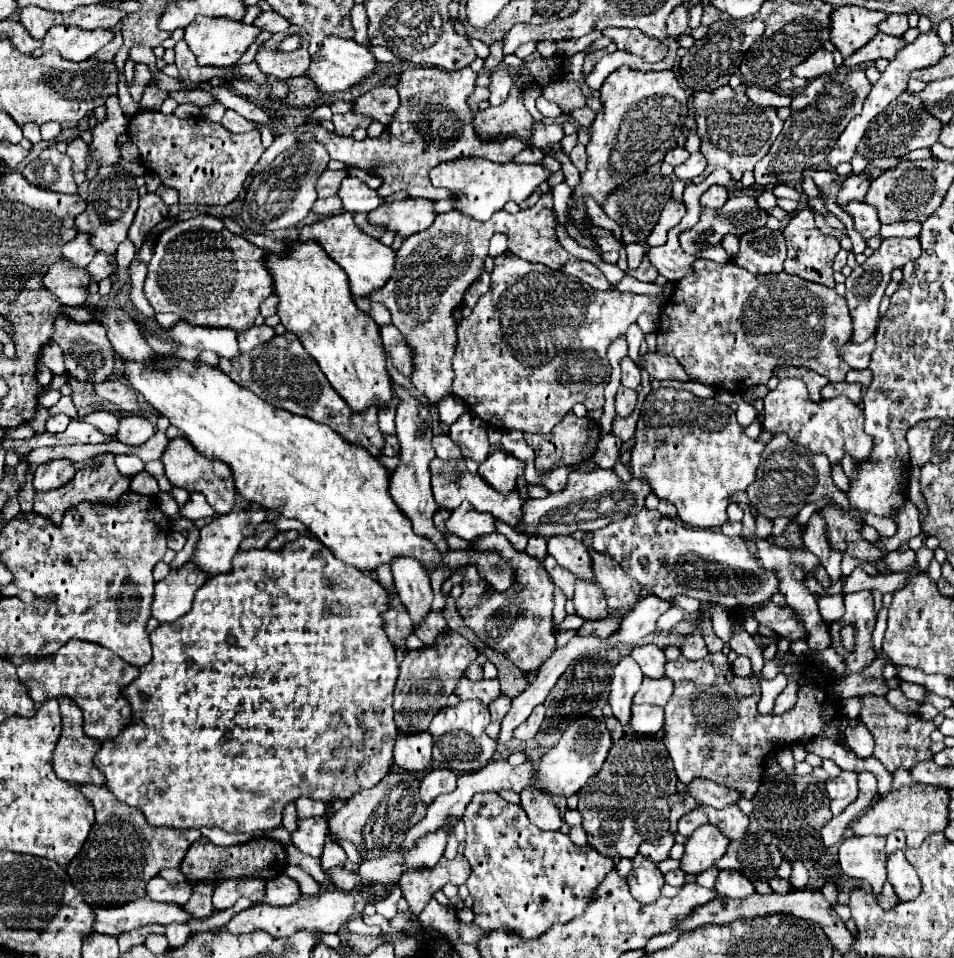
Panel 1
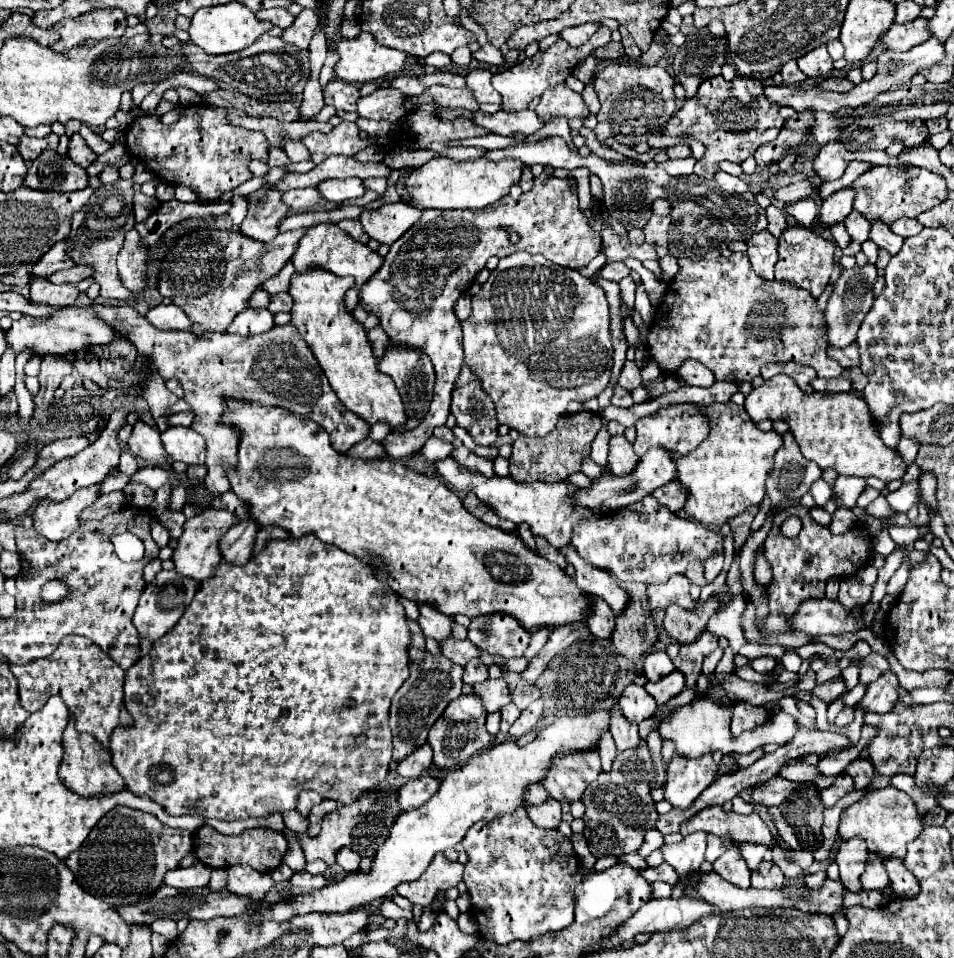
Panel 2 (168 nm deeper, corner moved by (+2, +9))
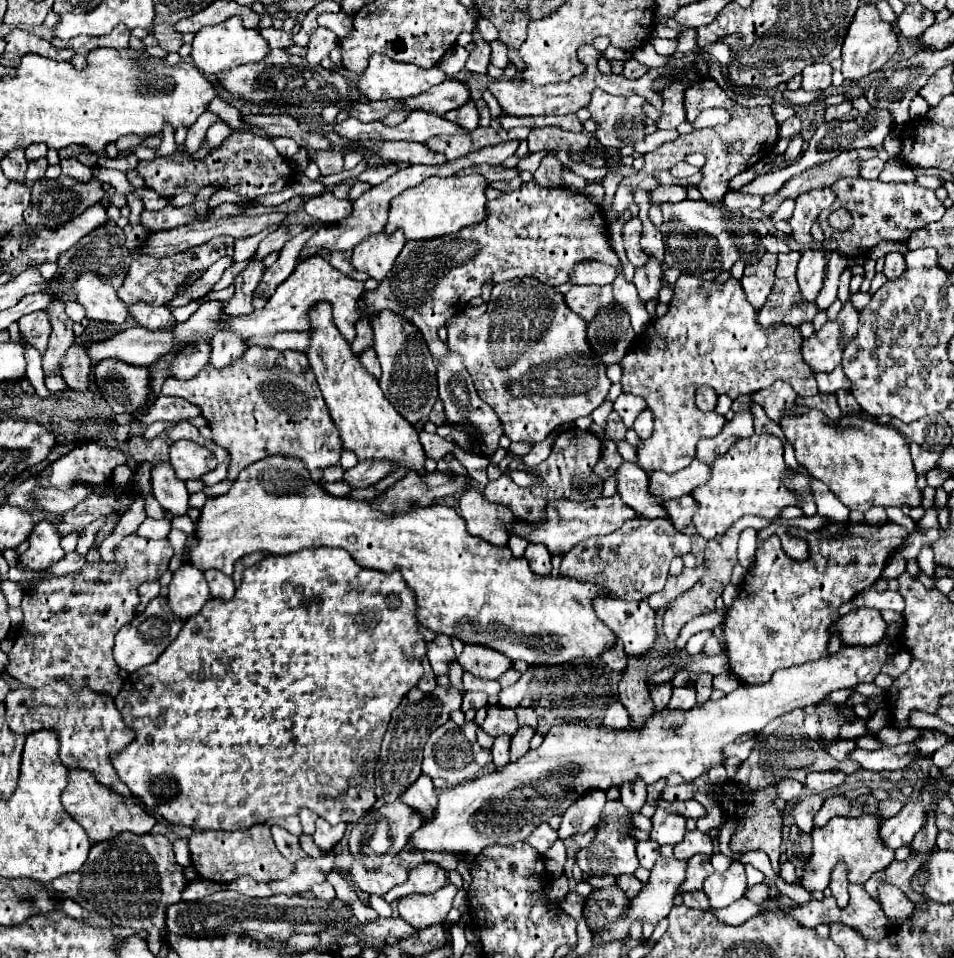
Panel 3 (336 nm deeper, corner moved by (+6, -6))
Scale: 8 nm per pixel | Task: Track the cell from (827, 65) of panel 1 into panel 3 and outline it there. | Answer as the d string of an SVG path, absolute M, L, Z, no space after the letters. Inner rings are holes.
M809 65L803 69L803 89L817 91L831 87L831 65Z

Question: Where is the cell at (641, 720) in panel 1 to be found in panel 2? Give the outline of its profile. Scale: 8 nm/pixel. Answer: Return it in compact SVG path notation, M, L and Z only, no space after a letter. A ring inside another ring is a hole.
M629 684L623 690L619 704L621 704L621 712L625 714L625 718L635 724L651 718L657 710L657 702L653 700L653 696L649 696L649 692L645 692L645 688L637 684Z

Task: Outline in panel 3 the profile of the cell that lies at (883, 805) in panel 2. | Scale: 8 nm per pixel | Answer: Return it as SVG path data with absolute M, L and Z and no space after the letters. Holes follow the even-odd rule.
M861 815L861 817L833 817L825 827L815 827L811 831L813 851L805 863L805 871L801 877L801 887L809 893L825 891L829 885L831 869L837 863L847 865L849 883L863 885L873 873L885 869L893 861L893 849L885 847L879 839L879 819L875 815Z

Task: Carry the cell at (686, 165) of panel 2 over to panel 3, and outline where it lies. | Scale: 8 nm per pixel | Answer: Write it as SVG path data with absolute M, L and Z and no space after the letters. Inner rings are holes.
M659 185L651 193L651 203L661 205L661 203L679 203L687 197L687 189L679 185Z

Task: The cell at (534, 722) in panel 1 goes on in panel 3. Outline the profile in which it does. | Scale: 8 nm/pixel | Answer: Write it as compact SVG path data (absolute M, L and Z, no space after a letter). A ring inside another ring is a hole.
M521 727L513 737L511 737L511 761L517 761L529 751L529 741L533 737L531 727Z

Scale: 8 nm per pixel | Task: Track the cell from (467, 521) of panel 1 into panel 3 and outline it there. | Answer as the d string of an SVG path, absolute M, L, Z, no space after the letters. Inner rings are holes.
M467 487L459 499L459 509L467 521L467 531L493 545L505 547L511 535L511 525L517 521L513 511L503 503L489 503L485 495L475 487Z

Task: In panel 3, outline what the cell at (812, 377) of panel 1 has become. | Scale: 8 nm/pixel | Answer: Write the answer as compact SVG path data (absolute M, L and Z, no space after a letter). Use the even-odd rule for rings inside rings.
M777 381L777 383L773 383L773 387L761 389L761 391L753 393L751 399L753 399L753 403L757 403L757 405L761 405L765 409L769 419L779 423L783 415L795 413L797 393L787 383Z

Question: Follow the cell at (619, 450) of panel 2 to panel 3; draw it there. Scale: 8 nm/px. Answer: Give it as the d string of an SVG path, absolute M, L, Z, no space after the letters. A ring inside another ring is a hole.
M623 463L617 471L617 493L621 495L623 503L635 509L637 517L643 519L669 519L665 511L665 503L653 499L649 493L649 475L641 471L635 463Z

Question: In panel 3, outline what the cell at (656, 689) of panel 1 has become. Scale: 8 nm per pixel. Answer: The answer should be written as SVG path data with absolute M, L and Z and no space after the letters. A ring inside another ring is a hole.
M673 687L673 697L665 711L687 711L693 709L695 705L697 705L695 687Z

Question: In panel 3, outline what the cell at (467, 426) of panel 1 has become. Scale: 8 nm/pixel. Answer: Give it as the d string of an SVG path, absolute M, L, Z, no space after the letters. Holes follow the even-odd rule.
M449 351L449 355L445 355L445 359L441 359L437 363L437 381L439 381L439 399L445 405L447 421L471 423L473 427L477 427L481 431L481 437L479 437L481 451L485 455L493 455L499 449L499 439L503 435L503 425L497 419L497 413L485 401L481 401L481 397L477 395L477 391L473 387L473 379L467 373L461 355L457 355L455 351Z

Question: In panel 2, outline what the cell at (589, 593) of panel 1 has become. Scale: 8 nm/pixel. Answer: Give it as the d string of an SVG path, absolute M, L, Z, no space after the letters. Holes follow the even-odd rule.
M589 596L589 600L593 600L593 616L589 616L589 630L593 632L593 636L599 638L609 638L615 626L615 614L609 608L609 604L605 604L605 600L597 600L597 596Z

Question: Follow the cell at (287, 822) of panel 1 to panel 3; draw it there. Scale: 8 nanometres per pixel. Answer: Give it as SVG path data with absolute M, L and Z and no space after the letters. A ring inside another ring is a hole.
M301 835L301 837L299 837L299 843L301 843L301 847L303 847L303 851L305 851L307 855L311 855L311 857L321 857L321 855L323 855L323 853L319 851L319 847L315 845L313 837L309 837L309 835Z

